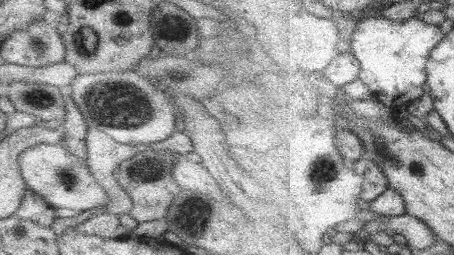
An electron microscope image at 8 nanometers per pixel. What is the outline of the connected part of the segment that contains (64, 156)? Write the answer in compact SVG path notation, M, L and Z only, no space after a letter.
M39 144L21 152L17 157L18 170L24 183L53 209L70 208L83 212L105 205L107 193L95 182L85 161L73 156L61 144Z

